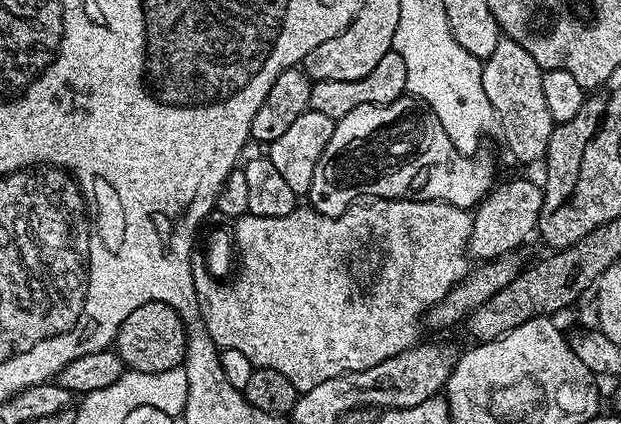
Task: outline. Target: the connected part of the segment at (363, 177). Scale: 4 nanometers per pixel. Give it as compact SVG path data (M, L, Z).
M405 94L389 104L358 106L358 110L350 110L350 114L336 121L334 135L330 142L326 142L318 166L314 166L314 178L306 200L315 212L323 216L342 214L361 198L441 200L472 210L492 191L497 180L494 161L487 160L484 154L461 156L434 113L419 100Z

